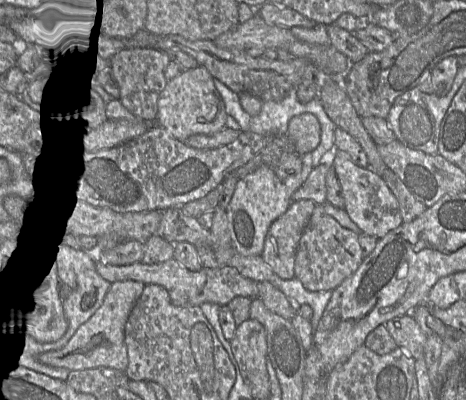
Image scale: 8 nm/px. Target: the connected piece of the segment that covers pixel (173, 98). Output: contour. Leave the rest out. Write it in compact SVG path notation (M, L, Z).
M201 66L182 71L168 81L157 102L155 124L166 129L175 139L185 141L195 134L211 135L226 127L227 113L217 92L214 78Z

